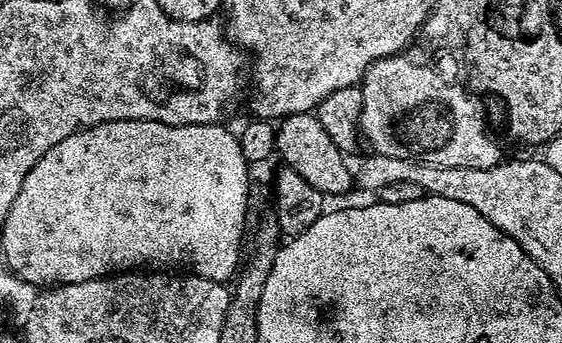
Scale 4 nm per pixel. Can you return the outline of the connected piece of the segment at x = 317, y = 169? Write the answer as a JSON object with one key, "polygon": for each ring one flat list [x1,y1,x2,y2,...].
{"polygon":[[315,112,290,113,276,125,276,153,281,157,283,164,289,169,298,171,310,187,318,187,318,191,325,198,332,199,348,188,353,188,354,173,344,162,345,150,338,148,334,139,326,135,322,123,316,118]]}

